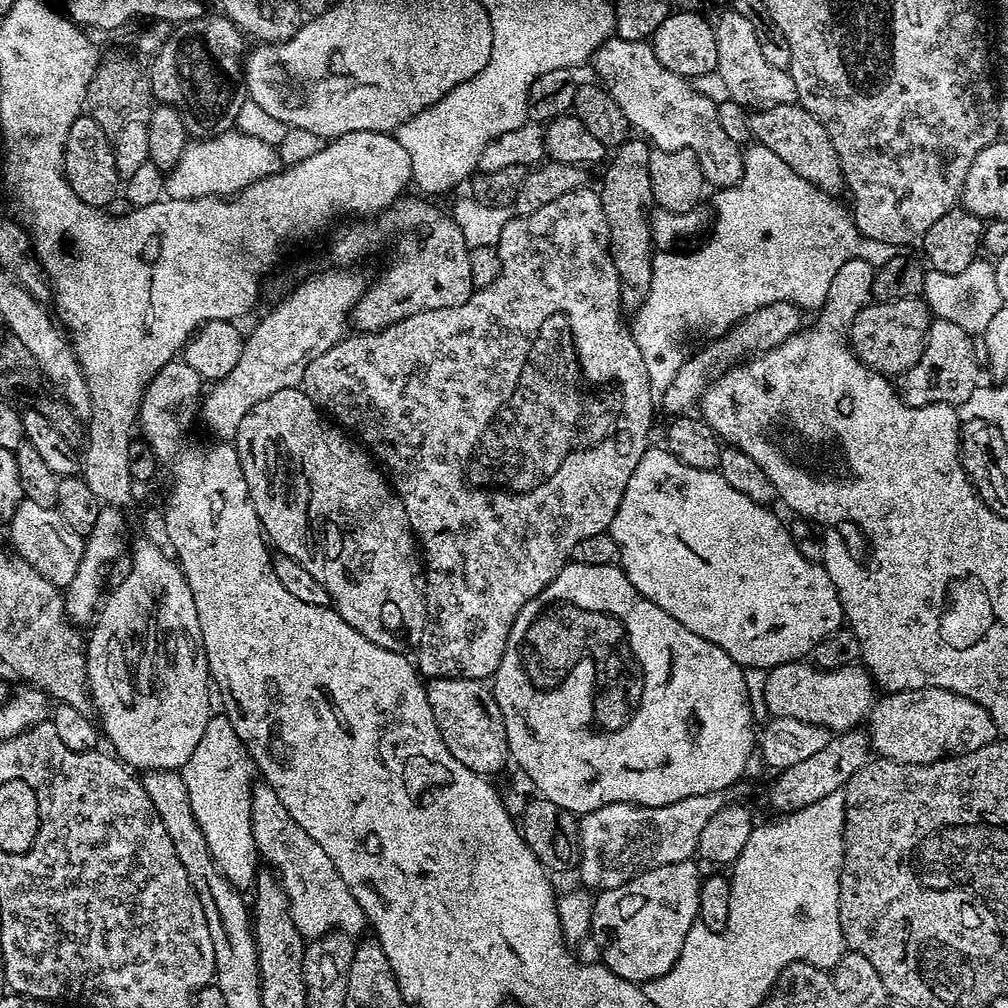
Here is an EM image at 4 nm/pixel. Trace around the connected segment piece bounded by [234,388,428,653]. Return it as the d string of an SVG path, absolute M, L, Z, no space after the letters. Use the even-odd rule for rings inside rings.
M300 388L278 390L278 394L270 394L270 398L262 398L262 402L258 402L254 405L250 410L250 414L246 414L246 418L242 418L242 426L236 428L234 447L238 458L242 462L242 470L246 474L246 482L250 486L252 501L254 501L256 509L258 510L260 526L264 529L267 539L271 541L273 545L278 544L282 547L280 549L285 552L285 555L295 557L297 555L295 550L296 536L309 536L308 549L302 554L299 553L298 559L306 570L308 570L328 592L331 603L334 605L336 611L339 612L340 617L342 617L346 623L353 624L367 640L374 642L378 646L382 646L387 652L407 653L409 650L415 649L417 645L419 645L420 639L422 638L422 630L428 621L426 594L424 593L422 556L418 551L418 540L414 535L413 519L409 515L407 506L404 505L403 499L394 491L389 477L374 463L373 457L369 455L347 431L341 430L335 423L329 422L326 419L325 413L317 408L316 404L308 397L307 392ZM374 504L380 504L380 522L382 522L382 524L378 524L378 520L376 520L376 514L374 514L376 508L374 508ZM340 508L350 508L350 510L352 510L352 512L348 512L348 518L342 518L342 516L340 516ZM392 510L394 510L394 524L388 524L388 520L382 520L382 518L388 518L388 512L392 512Z

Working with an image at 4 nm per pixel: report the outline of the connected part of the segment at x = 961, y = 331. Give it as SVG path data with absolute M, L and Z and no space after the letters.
M933 319L931 323L929 323L928 326L928 337L926 338L926 342L924 343L924 349L922 350L922 354L918 358L918 362L916 363L913 368L909 368L906 373L906 379L908 379L908 384L912 388L917 388L920 392L933 392L935 399L940 402L961 402L968 398L970 396L970 392L976 388L978 385L978 381L981 379L980 376L980 370L982 374L982 368L980 365L980 368L978 365L976 365L976 352L978 356L978 348L976 345L976 348L974 345L972 345L972 336L970 333L967 332L966 329L963 328L962 325L956 324L957 321L955 319L950 320L944 320L944 319Z

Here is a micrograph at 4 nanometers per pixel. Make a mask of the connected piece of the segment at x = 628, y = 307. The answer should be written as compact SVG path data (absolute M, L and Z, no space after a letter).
M629 138L622 144L615 145L616 152L607 161L608 169L604 172L604 181L598 185L600 201L606 214L606 226L608 227L608 249L610 258L614 262L614 270L618 274L620 283L620 306L625 313L635 314L644 304L646 294L650 290L652 281L652 257L654 255L654 241L651 234L650 214L644 210L645 202L650 198L650 178L648 177L648 154L650 144L647 139Z

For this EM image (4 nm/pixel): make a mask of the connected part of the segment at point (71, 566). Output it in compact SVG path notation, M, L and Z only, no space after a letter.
M25 498L18 510L10 518L12 540L16 543L15 551L23 556L32 567L37 568L51 584L64 590L78 574L78 566L84 553L83 535L73 532L69 524L60 517L56 508L38 506Z

